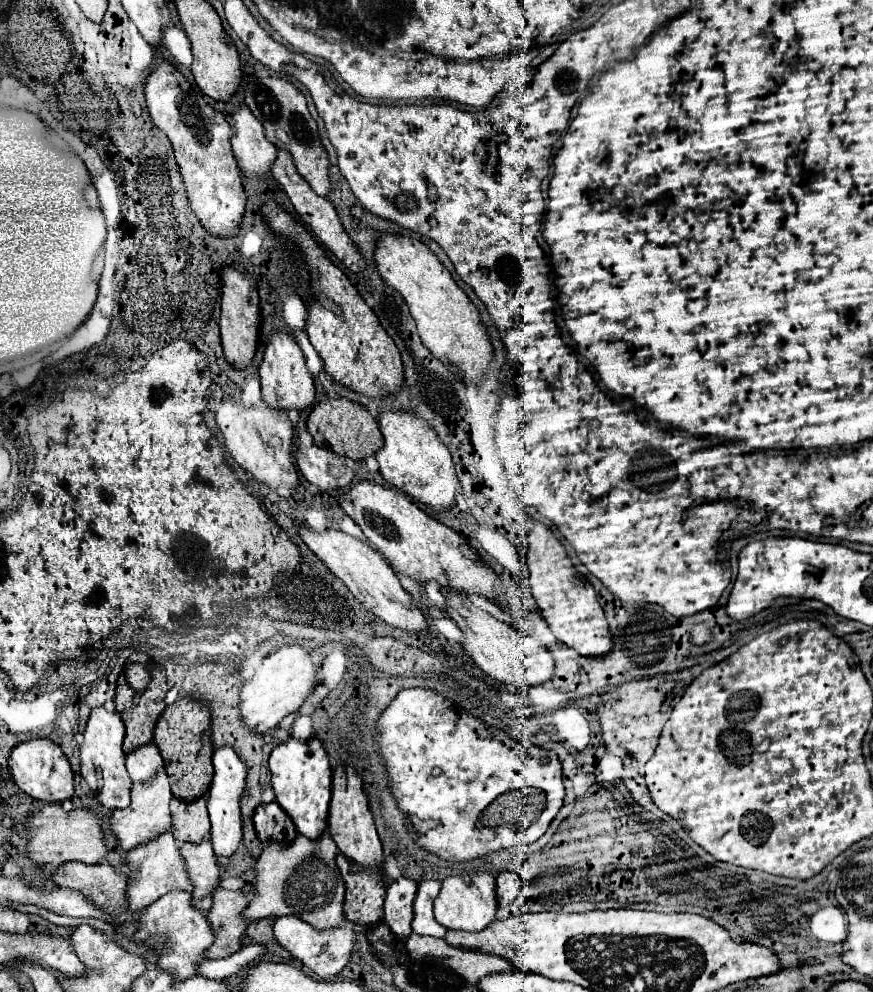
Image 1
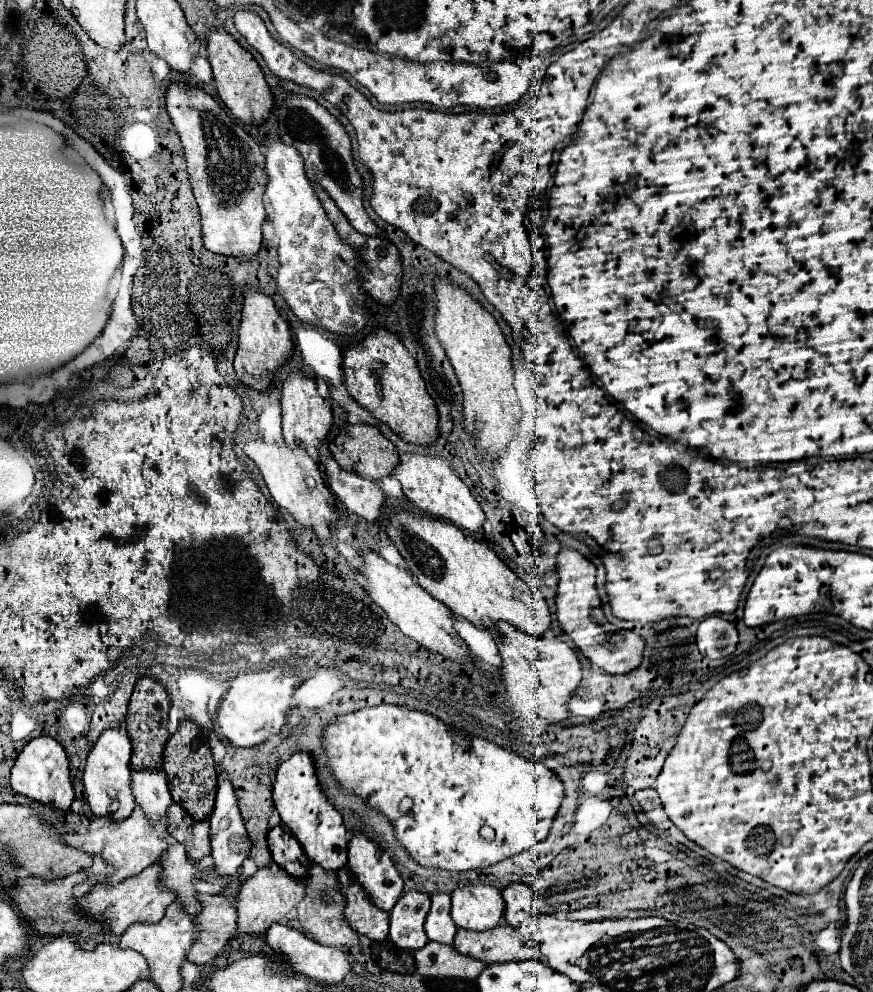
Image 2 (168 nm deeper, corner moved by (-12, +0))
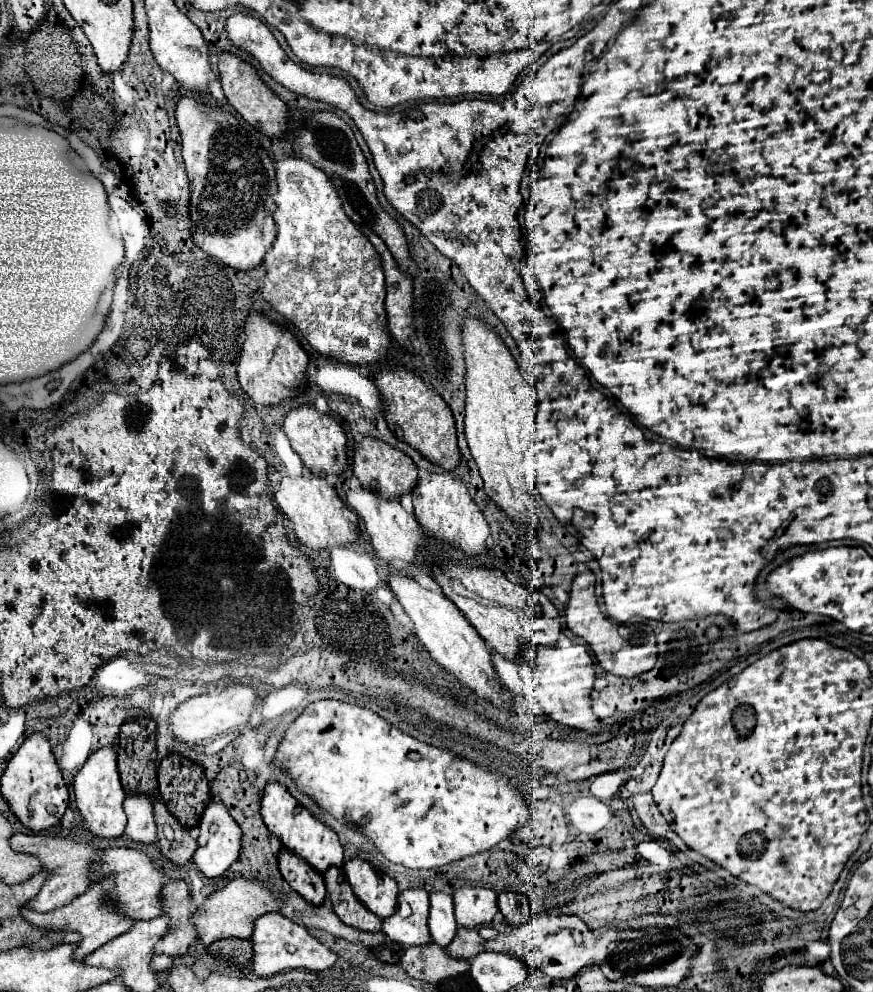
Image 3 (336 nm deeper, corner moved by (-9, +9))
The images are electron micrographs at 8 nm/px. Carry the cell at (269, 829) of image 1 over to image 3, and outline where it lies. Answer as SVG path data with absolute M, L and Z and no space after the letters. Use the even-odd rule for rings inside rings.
M290 851L280 853L280 873L286 879L286 883L308 903L312 905L322 905L326 899L326 887L324 887L324 877L318 871L312 871L308 863L304 863L298 855L294 857Z

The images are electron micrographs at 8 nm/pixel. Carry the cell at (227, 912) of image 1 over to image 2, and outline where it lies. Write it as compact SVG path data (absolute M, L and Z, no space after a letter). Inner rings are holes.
M199 894L203 900L203 912L195 918L199 924L199 940L191 946L189 962L207 964L213 962L237 934L237 908L235 900L225 896Z

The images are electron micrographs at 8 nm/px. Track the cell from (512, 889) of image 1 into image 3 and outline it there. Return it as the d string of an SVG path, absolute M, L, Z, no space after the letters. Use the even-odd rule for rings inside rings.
M500 893L498 907L508 925L520 927L532 919L530 905L528 905L528 899L524 893Z

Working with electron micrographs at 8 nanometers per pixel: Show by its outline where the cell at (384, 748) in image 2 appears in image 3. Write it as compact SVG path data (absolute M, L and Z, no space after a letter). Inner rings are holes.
M316 701L312 705L308 705L292 723L290 727L286 729L286 735L282 737L280 745L278 745L278 751L274 755L274 765L278 769L282 769L284 773L288 773L292 777L292 781L296 783L296 787L308 795L320 809L324 809L326 813L330 813L334 819L338 821L346 821L346 823L354 823L356 827L362 829L364 837L368 841L374 843L374 847L390 861L390 863L398 863L398 865L404 865L404 867L410 867L410 869L434 869L434 867L442 867L442 865L448 865L452 861L458 861L462 857L468 857L468 855L474 855L474 853L480 853L480 851L486 851L490 847L494 847L498 841L506 839L512 831L516 831L518 827L526 825L530 821L530 809L524 801L524 797L520 795L520 791L508 781L504 779L502 775L496 775L496 773L488 773L486 769L482 767L476 767L472 763L468 763L466 759L462 757L456 757L452 755L450 751L444 751L444 749L436 749L436 747L430 747L426 743L420 743L418 739L412 739L410 735L406 735L404 731L400 731L398 727L390 725L388 721L384 721L380 715L376 715L374 711L370 709L364 709L364 707L356 707L356 705L350 705L350 703L342 703L342 701Z

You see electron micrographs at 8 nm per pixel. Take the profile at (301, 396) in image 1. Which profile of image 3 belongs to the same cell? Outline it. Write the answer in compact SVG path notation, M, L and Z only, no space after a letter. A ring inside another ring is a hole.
M298 407L292 409L284 423L284 433L290 439L292 449L300 455L304 467L308 467L314 475L318 477L328 477L328 475L342 475L348 467L348 455L346 455L346 435L336 419L330 415L318 413L314 407Z

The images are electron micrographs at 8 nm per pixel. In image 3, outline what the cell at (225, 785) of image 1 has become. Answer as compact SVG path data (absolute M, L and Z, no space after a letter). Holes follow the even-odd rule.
M212 799L198 825L198 847L192 857L194 865L206 877L220 877L240 851L240 827L228 815L226 807Z

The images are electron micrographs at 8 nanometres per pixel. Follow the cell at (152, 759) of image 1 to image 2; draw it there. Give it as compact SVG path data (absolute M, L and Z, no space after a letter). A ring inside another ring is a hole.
M163 768L135 770L133 794L135 794L135 802L151 818L151 822L159 820L167 812L167 808L173 804L167 774Z

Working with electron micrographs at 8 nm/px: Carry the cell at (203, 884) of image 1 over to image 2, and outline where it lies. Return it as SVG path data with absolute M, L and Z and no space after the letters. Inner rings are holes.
M173 842L171 848L163 854L163 882L167 888L175 888L175 894L179 900L183 900L183 906L191 916L201 912L201 902L197 900L197 890L193 888L195 882L199 882L205 874L205 870L197 868L197 864L189 858L183 844Z

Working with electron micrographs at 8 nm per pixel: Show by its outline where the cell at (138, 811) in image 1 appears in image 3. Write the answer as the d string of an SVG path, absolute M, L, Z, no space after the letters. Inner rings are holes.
M14 833L10 837L10 847L18 853L26 855L36 855L42 861L42 869L46 871L46 881L44 887L36 897L32 897L24 907L32 911L52 911L68 901L74 899L74 895L84 893L90 887L90 877L88 877L88 861L92 861L100 849L92 847L90 843L78 843L70 837L54 837L54 835L24 835L24 833Z

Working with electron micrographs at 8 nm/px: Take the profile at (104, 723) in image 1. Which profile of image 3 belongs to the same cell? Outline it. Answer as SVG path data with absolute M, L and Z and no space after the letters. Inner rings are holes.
M102 747L100 751L92 753L84 767L78 771L74 779L74 795L76 795L76 807L88 827L88 831L102 839L116 839L124 835L126 827L126 813L122 809L122 801L126 797L118 767L116 767L116 751L112 747Z

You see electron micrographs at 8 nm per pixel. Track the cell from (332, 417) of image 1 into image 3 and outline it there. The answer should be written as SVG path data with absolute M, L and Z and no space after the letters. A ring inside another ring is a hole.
M362 439L354 451L354 477L366 491L374 491L386 499L400 499L404 493L412 493L418 483L418 469L408 455L380 443L378 439Z

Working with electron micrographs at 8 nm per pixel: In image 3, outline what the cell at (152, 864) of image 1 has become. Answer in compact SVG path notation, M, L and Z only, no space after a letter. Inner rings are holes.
M108 877L108 879L104 879L100 885L96 883L96 885L90 887L86 893L82 893L82 895L78 895L76 899L72 899L70 903L66 903L64 907L58 907L58 909L48 911L48 913L38 913L38 911L22 909L20 915L22 915L30 925L34 925L34 927L38 927L38 929L44 929L44 931L54 929L54 931L76 931L76 933L80 933L82 939L80 939L80 943L78 943L78 947L76 947L76 951L74 951L72 957L74 957L76 961L82 961L86 955L90 955L92 951L96 951L98 947L102 947L102 945L108 943L110 939L114 939L114 937L118 937L118 935L126 933L126 931L134 925L134 921L128 919L128 917L124 917L124 915L120 915L120 913L114 909L112 903L106 903L104 893L110 891L110 889L112 889L112 879Z

